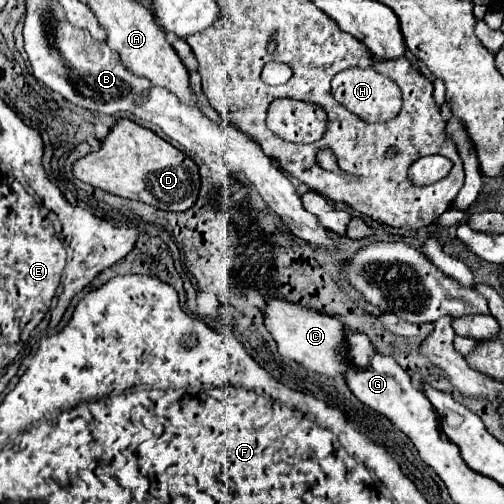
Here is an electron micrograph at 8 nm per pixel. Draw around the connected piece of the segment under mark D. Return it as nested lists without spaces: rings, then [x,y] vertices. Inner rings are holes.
[[[120,119],[98,153],[88,153],[74,163],[74,175],[110,195],[142,201],[162,211],[188,211],[200,191],[200,175],[196,163],[178,151],[168,141],[160,139],[150,129],[136,125],[130,119]]]

